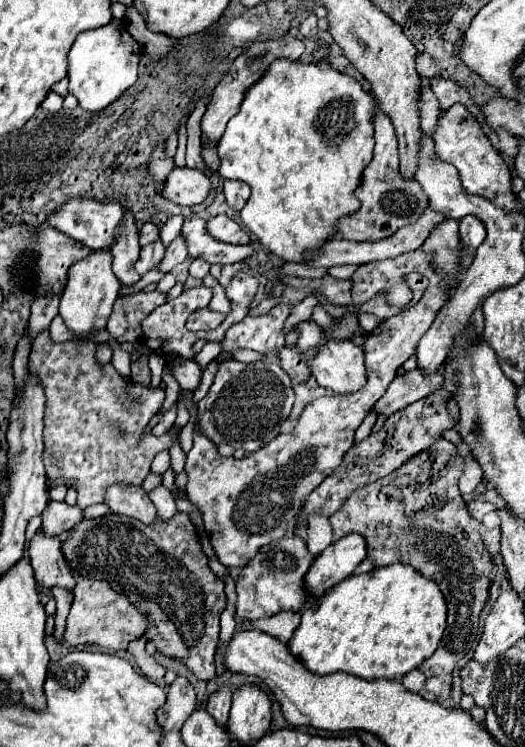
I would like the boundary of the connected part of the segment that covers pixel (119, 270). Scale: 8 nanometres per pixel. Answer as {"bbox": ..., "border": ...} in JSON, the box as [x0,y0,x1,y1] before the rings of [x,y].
{"bbox":[111,209,139,285],"border":[[[125,209],[125,217],[119,223],[119,229],[115,233],[115,241],[111,245],[113,255],[113,271],[119,277],[123,285],[133,285],[139,281],[139,275],[133,269],[133,263],[139,257],[139,233],[135,225],[135,217],[131,217],[131,209]]]}

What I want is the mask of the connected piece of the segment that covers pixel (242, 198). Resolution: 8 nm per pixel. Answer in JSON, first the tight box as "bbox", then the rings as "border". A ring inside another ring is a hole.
{"bbox":[223,181,249,211],"border":[[[225,181],[223,193],[225,193],[227,205],[235,211],[241,211],[243,205],[247,203],[247,197],[249,197],[249,185],[241,183],[241,181]]]}

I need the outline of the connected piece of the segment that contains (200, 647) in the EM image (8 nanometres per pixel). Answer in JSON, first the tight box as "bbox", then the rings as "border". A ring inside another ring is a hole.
{"bbox":[63,513,227,681],"border":[[[109,513],[99,519],[83,519],[79,525],[75,525],[75,529],[69,531],[67,541],[63,543],[63,553],[73,571],[79,569],[83,577],[109,581],[115,591],[129,597],[133,605],[149,615],[149,629],[145,631],[145,637],[155,643],[159,653],[165,655],[167,633],[167,639],[175,645],[175,657],[179,661],[183,661],[199,679],[207,681],[215,677],[213,655],[219,645],[219,617],[227,605],[225,583],[209,569],[207,557],[201,551],[199,537],[195,535],[193,523],[187,519],[187,515],[177,513],[171,521],[163,523],[157,519],[153,525],[143,525],[141,521],[117,513]]]}

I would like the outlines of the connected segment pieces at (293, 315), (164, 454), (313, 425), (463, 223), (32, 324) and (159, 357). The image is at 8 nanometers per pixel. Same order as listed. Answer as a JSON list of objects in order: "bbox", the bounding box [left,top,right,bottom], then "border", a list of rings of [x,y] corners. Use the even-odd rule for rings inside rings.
[{"bbox":[283,297,319,336],"border":[[[305,297],[303,301],[293,303],[293,305],[291,305],[291,313],[289,313],[287,321],[285,321],[283,330],[284,335],[286,336],[288,332],[291,331],[291,327],[293,327],[293,325],[297,325],[297,323],[301,323],[301,321],[311,319],[311,311],[313,311],[313,307],[315,307],[317,303],[319,303],[319,301],[317,301],[317,297]]]},{"bbox":[151,451,170,475],"border":[[[162,451],[158,453],[151,465],[151,472],[159,475],[163,475],[169,468],[170,455],[168,451]]]},{"bbox":[185,251,449,567],"border":[[[411,251],[395,259],[359,265],[353,275],[351,293],[355,307],[361,307],[383,289],[403,289],[401,277],[411,271],[417,271],[429,279],[429,287],[415,305],[401,309],[399,314],[389,319],[383,319],[373,331],[363,335],[367,367],[367,383],[363,389],[315,399],[305,407],[291,433],[277,435],[265,447],[243,459],[221,457],[209,439],[197,431],[193,433],[193,449],[187,453],[185,463],[185,473],[189,479],[187,497],[201,511],[205,533],[225,567],[243,567],[261,551],[263,545],[285,537],[285,531],[293,525],[297,511],[301,509],[301,499],[305,499],[341,463],[345,451],[349,451],[353,445],[355,429],[385,393],[403,361],[415,353],[419,339],[431,327],[437,311],[449,301],[449,291],[441,277],[433,273],[427,257],[429,255],[421,251]]]},{"bbox":[459,215,485,247],"border":[[[467,215],[459,221],[459,235],[461,235],[461,241],[465,245],[479,247],[485,239],[485,225],[475,215]]]},{"bbox":[27,295,59,341],"border":[[[47,295],[43,299],[33,301],[31,317],[29,317],[29,327],[27,327],[29,341],[33,341],[33,337],[37,333],[41,333],[43,329],[49,327],[51,319],[57,315],[57,307],[59,307],[59,297],[53,297],[53,295]]]},{"bbox":[148,352,166,388],"border":[[[152,352],[149,355],[148,365],[151,371],[151,387],[157,388],[162,381],[163,366],[166,361],[165,355],[159,352]]]}]

